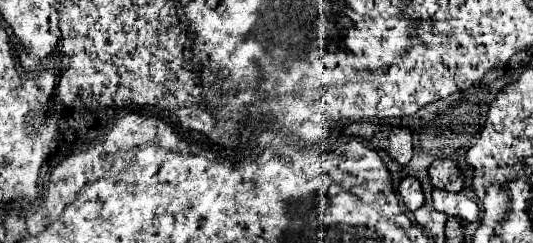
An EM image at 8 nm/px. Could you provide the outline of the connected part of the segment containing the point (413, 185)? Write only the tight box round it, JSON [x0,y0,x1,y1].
[397,176,423,212]

